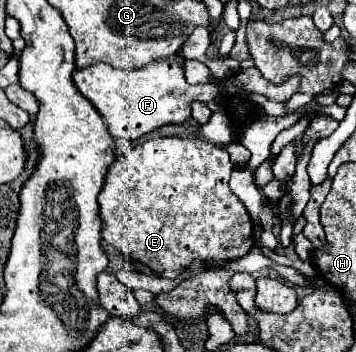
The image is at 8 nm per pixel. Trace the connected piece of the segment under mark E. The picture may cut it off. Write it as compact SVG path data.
M155 137L155 139L147 139L147 141L143 141L141 145L137 145L133 151L129 151L125 157L121 157L119 161L115 161L113 167L109 169L107 179L105 179L105 187L103 187L103 191L99 193L99 217L101 217L101 221L103 221L103 231L101 231L103 239L105 239L109 245L113 245L125 259L137 259L137 261L141 261L143 265L147 265L147 267L149 267L153 273L157 273L159 277L175 279L177 275L185 273L187 267L189 267L195 259L201 259L201 261L207 263L207 271L189 277L187 281L183 281L183 283L181 283L177 289L173 289L171 293L161 293L161 295L157 295L157 305L159 305L165 313L175 315L175 317L181 317L181 319L197 319L197 317L205 317L205 315L207 315L207 305L211 303L211 305L217 305L217 307L223 311L223 315L231 321L235 333L245 333L245 331L247 331L247 315L245 315L245 311L239 307L239 303L237 303L237 299L235 299L235 295L233 295L233 291L231 291L231 287L229 287L229 283L227 283L227 277L231 277L231 275L235 273L235 271L227 269L227 263L229 263L231 259L237 259L237 257L241 257L241 255L245 255L245 253L251 251L251 247L253 247L253 219L249 217L249 213L247 213L245 205L241 203L241 199L229 189L229 177L231 177L231 171L233 171L233 169L235 169L235 165L233 165L233 161L231 161L231 157L229 157L229 153L227 153L227 149L225 149L223 145L207 143L207 141L201 141L201 139L181 139L181 137Z

